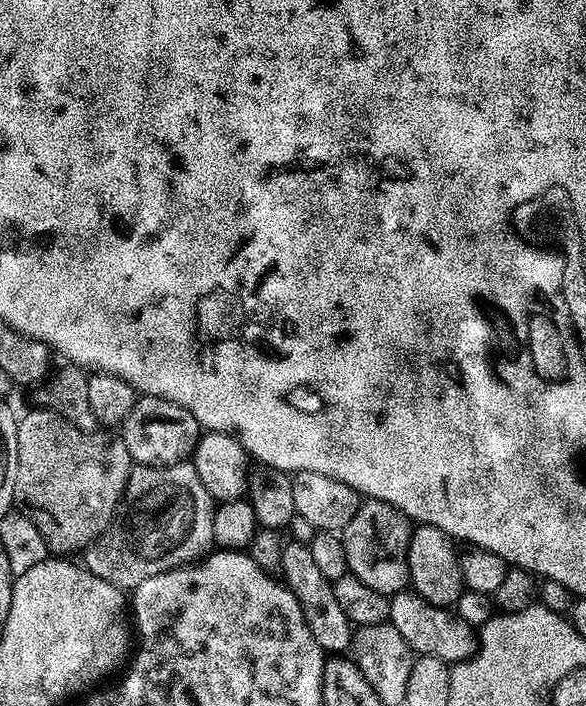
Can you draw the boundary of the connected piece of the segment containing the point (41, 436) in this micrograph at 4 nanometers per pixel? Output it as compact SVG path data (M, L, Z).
M37 406L33 412L21 415L16 421L18 430L18 474L14 477L15 511L21 512L34 526L46 542L49 553L83 553L89 544L100 537L102 530L112 521L116 508L124 493L130 470L134 461L130 450L126 450L123 439L116 434L103 431L83 432L66 422L59 414L43 406Z

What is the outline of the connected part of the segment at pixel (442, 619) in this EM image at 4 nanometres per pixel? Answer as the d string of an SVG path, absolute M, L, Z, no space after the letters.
M405 590L394 594L388 601L390 606L390 614L387 623L394 626L394 630L398 630L398 634L402 634L402 638L406 638L406 642L412 648L416 656L429 656L430 658L442 658L449 666L458 663L459 660L465 660L475 651L476 640L474 637L474 628L456 616L455 611L439 608L430 602L426 602L426 598L422 598L418 593L411 590Z

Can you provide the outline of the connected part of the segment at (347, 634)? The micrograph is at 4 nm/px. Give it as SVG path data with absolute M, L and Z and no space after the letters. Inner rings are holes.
M293 539L285 542L282 546L278 572L279 575L284 575L293 598L300 603L299 615L306 622L306 626L310 626L310 634L314 634L314 642L318 642L318 646L325 654L347 653L352 646L354 625L350 622L350 618L346 618L338 598L334 598L333 581L328 580L322 574L322 570L318 570L318 562L312 553L312 545Z

